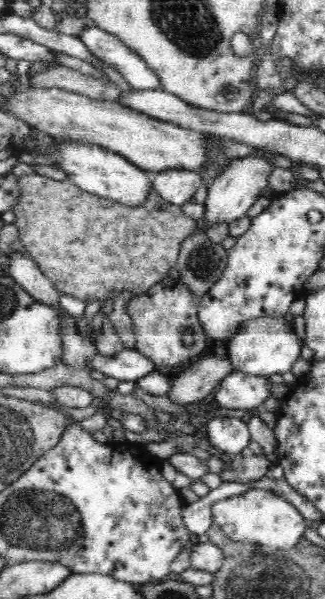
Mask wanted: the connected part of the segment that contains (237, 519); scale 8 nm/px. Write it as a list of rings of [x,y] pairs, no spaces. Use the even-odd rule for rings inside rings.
[[[252,489],[245,494],[219,500],[211,508],[215,524],[219,525],[230,539],[237,542],[267,545],[273,550],[292,552],[305,534],[306,518],[295,505],[273,491]]]

